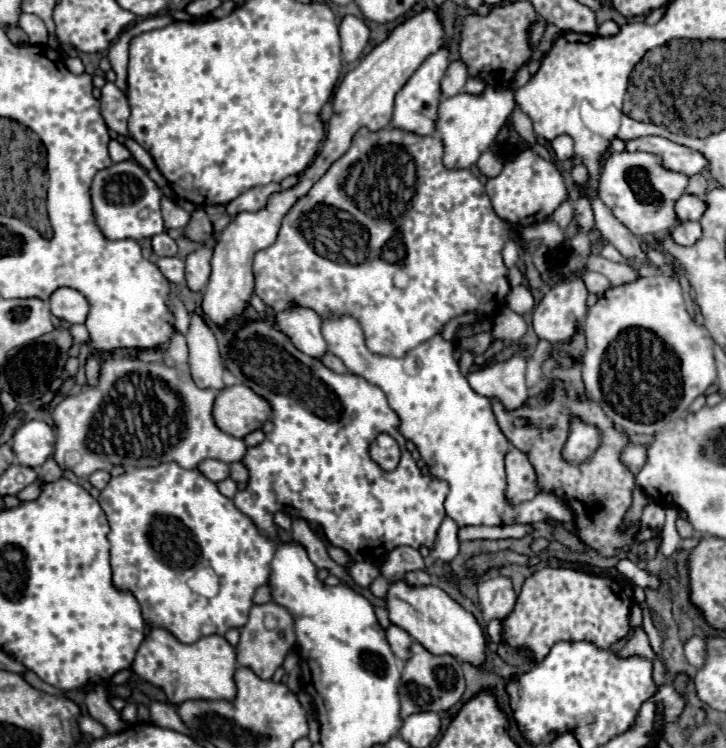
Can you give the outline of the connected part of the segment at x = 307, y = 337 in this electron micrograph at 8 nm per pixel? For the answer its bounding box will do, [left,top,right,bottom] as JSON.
[276,306,326,358]

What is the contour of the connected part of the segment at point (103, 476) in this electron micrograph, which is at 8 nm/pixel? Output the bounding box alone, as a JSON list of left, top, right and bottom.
[88,470,110,490]

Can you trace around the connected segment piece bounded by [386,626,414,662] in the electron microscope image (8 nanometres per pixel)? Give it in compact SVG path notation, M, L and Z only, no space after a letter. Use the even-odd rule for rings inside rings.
M392 626L386 630L386 638L388 638L388 644L390 644L392 652L396 654L396 658L402 658L402 662L408 660L408 648L414 642L412 636L408 636L408 632L404 632L402 628Z

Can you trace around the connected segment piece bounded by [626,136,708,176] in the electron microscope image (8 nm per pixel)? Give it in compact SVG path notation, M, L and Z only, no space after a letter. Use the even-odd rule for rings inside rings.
M640 136L640 138L628 140L626 150L628 152L644 150L644 152L660 154L664 168L684 172L686 176L698 174L708 166L708 160L704 158L704 154L700 154L696 150L690 150L682 144L676 144L668 138L662 138L662 136Z

